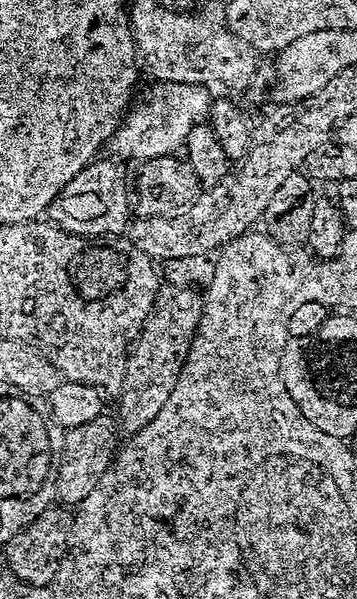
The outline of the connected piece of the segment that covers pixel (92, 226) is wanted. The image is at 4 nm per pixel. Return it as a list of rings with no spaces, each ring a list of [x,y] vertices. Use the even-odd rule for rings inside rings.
[[[95,159],[84,170],[68,182],[50,203],[48,216],[58,227],[72,236],[87,238],[110,238],[117,232],[125,233],[132,220],[132,188],[128,183],[128,172],[121,168],[113,159]]]

